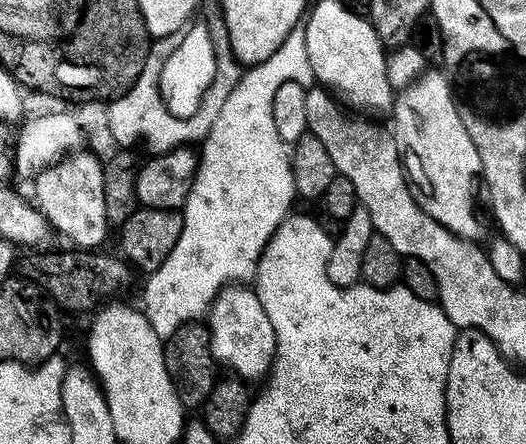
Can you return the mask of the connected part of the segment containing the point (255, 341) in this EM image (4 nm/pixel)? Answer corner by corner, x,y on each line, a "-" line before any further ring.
247,286
220,288
205,317
211,334
211,353
220,365
228,364
234,375
244,382
262,381
275,360
275,331
259,295

